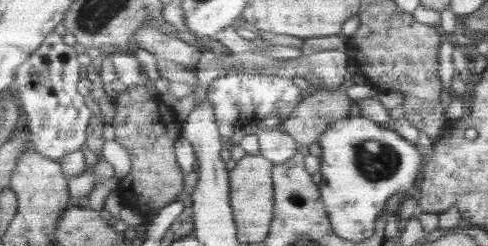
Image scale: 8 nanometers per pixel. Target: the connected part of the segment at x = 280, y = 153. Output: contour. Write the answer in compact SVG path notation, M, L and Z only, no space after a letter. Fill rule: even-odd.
M259 125L257 137L260 145L260 156L265 156L272 164L284 163L287 159L296 155L301 147L298 143L286 134L280 127L269 129Z

